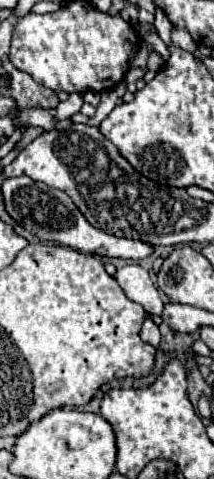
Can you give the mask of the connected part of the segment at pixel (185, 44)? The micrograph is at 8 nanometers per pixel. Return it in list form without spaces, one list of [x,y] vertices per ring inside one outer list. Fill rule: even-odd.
[[[172,27],[172,43],[184,51],[196,51],[198,49],[198,45],[192,41],[190,33],[184,29],[178,29],[178,27]]]

